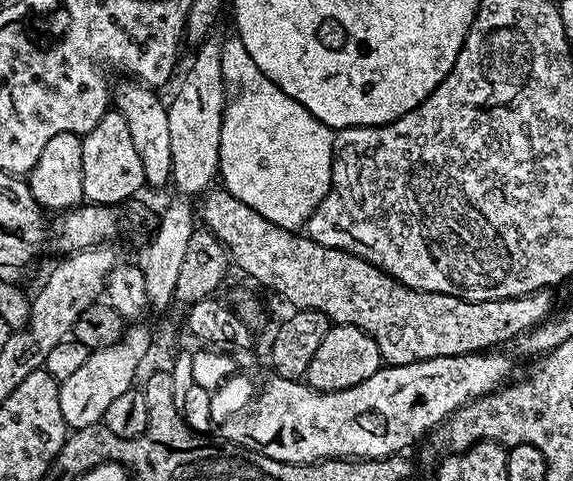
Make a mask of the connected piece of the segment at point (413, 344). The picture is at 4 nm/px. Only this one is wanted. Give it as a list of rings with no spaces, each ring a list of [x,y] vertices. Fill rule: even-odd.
[[[208,189],[203,192],[197,203],[197,215],[201,220],[202,226],[206,230],[213,232],[219,242],[227,249],[227,253],[232,264],[235,263],[248,275],[251,279],[256,279],[263,287],[268,287],[271,291],[276,291],[281,298],[287,303],[292,303],[292,308],[304,311],[305,309],[313,309],[325,313],[331,318],[332,324],[335,325],[353,325],[357,329],[361,329],[365,333],[369,333],[369,337],[373,337],[373,341],[377,341],[377,349],[381,353],[384,364],[396,367],[397,365],[409,365],[417,361],[425,361],[433,357],[449,357],[450,355],[474,355],[476,353],[486,352],[488,349],[495,349],[498,343],[510,344],[518,339],[524,332],[532,331],[542,323],[546,323],[552,314],[551,306],[554,305],[555,299],[550,290],[535,291],[532,295],[522,295],[521,297],[509,297],[508,299],[490,299],[489,301],[469,301],[468,299],[458,299],[452,295],[445,293],[429,293],[428,291],[418,291],[412,287],[407,287],[404,283],[399,283],[391,276],[384,273],[380,267],[375,267],[369,261],[365,261],[361,257],[357,257],[348,251],[341,249],[333,249],[321,245],[317,241],[313,241],[306,233],[296,233],[285,229],[281,225],[273,225],[273,221],[269,221],[265,217],[261,217],[261,213],[257,213],[257,209],[249,209],[249,205],[245,205],[245,201],[237,201],[237,197],[233,197],[233,193],[229,193],[226,189]]]

